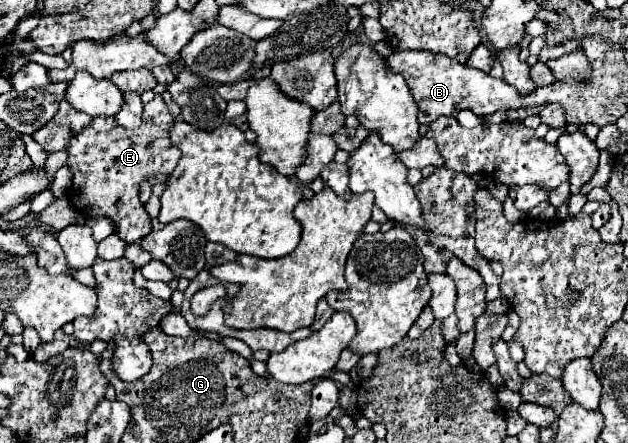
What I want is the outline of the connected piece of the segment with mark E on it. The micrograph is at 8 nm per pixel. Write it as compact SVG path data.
M156 95L150 103L144 105L144 115L142 115L142 125L138 129L124 129L120 127L114 117L94 117L92 123L80 131L78 135L74 135L68 143L68 167L74 173L72 179L72 187L68 189L66 197L70 199L74 209L80 209L86 217L108 217L112 219L112 223L116 225L116 235L120 235L120 239L124 239L126 243L134 243L138 237L142 239L148 231L150 231L150 217L144 211L144 205L138 199L138 185L142 179L146 179L148 175L154 173L172 173L178 159L180 159L180 151L176 147L170 145L170 127L174 125L174 115L170 113L168 105L164 103L164 99L160 99L160 95Z

